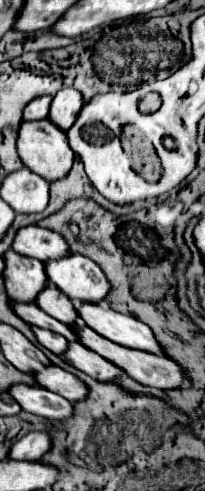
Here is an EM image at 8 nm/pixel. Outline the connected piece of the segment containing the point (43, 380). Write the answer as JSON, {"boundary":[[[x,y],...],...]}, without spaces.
{"boundary":[[[45,367],[35,373],[35,379],[41,387],[51,389],[53,393],[69,399],[69,401],[81,401],[83,397],[89,395],[89,387],[77,379],[73,373],[61,369],[61,367]]]}

